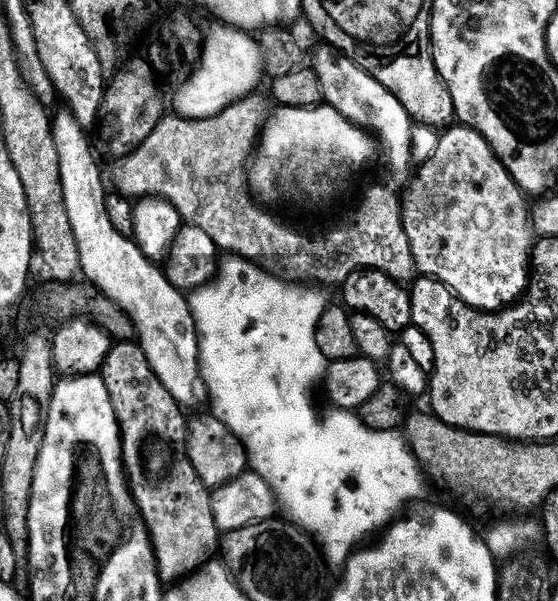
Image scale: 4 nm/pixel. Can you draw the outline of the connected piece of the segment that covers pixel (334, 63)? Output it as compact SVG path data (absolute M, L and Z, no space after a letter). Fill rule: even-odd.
M321 43L318 46L313 53L311 68L319 81L324 104L339 111L349 121L373 125L385 143L384 152L387 157L397 157L397 161L401 161L401 157L405 157L405 129L412 132L415 126L409 113L389 91L374 77L367 75L367 71L363 71L347 55L343 55L333 45Z

